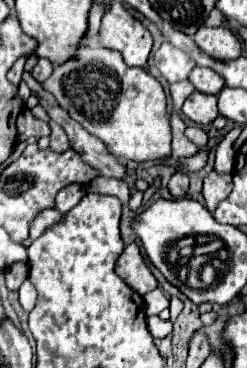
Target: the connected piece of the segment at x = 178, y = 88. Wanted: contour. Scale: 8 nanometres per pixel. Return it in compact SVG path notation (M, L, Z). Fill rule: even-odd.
M178 81L178 83L172 83L170 85L170 95L172 95L172 101L174 101L174 111L180 111L182 109L182 103L184 99L194 91L192 83L190 81Z

